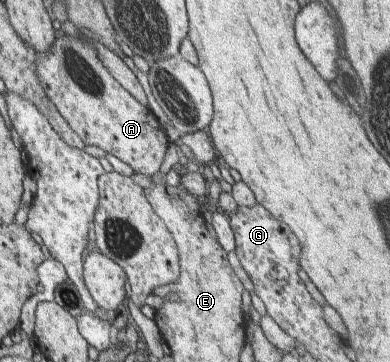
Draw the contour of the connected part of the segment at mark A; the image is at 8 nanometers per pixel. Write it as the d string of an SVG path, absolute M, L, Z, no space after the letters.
M58 34L54 43L42 53L36 53L36 75L41 88L55 105L59 114L71 130L87 145L94 144L97 148L113 154L115 158L123 160L135 172L151 177L159 172L165 152L169 146L169 139L165 129L149 107L142 105L121 83L105 68L98 57L97 49L87 39Z

